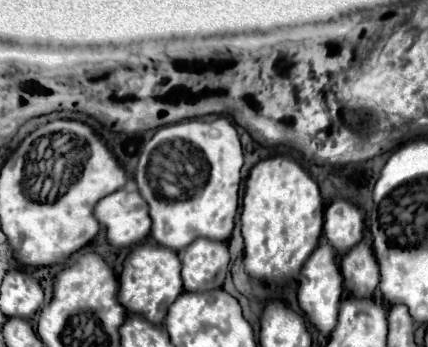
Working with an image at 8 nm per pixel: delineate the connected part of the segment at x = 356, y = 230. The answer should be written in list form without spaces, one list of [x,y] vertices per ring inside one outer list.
[[[334,198],[324,212],[324,238],[338,254],[360,242],[364,230],[362,210],[348,198]]]

